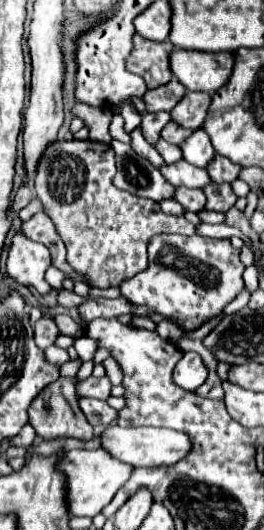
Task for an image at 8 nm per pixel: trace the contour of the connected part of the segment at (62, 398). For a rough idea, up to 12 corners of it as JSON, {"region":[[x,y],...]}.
{"region":[[59,376],[29,406],[37,436],[93,438],[77,378]]}

